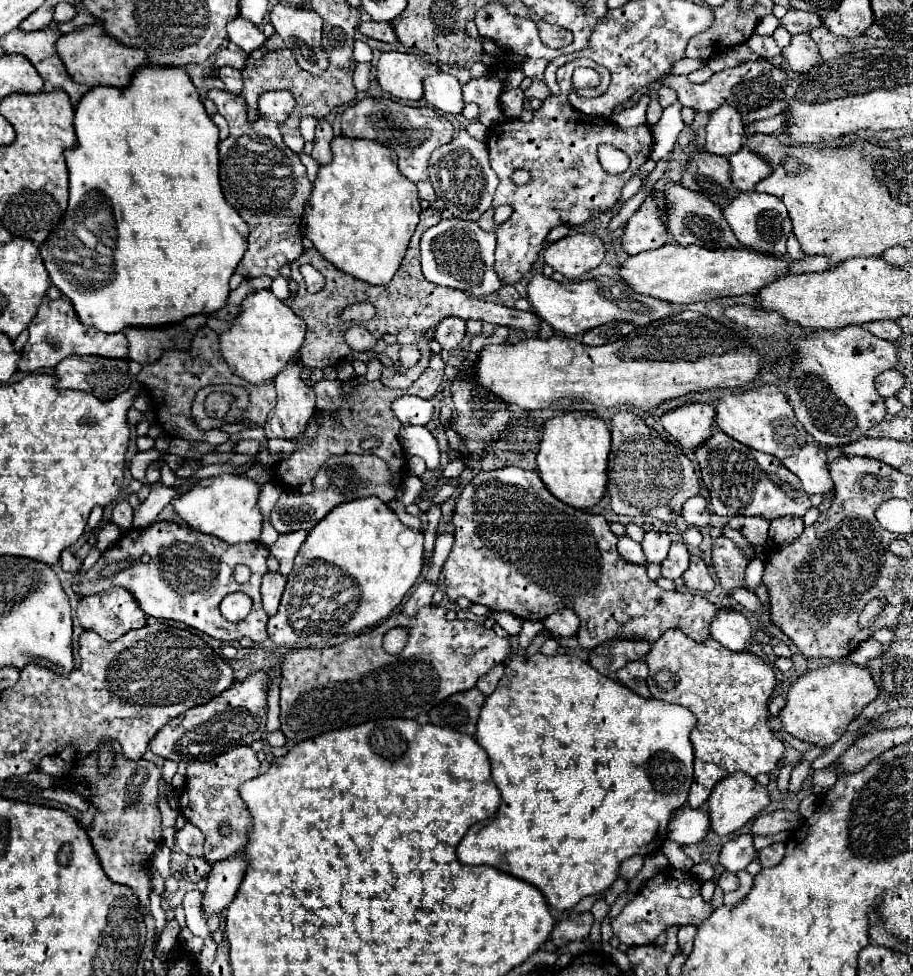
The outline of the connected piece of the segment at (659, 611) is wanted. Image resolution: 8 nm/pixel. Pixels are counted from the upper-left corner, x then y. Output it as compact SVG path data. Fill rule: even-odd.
M519 467L479 471L455 503L453 525L455 543L443 565L445 595L453 603L459 597L467 597L471 603L487 605L491 611L509 611L531 621L543 621L553 611L569 607L581 619L577 637L585 649L593 649L613 637L647 639L653 643L667 629L681 629L695 641L709 637L709 623L717 611L713 603L701 595L665 591L647 577L645 565L623 561L617 553L617 537L611 533L607 519L563 505L549 493L537 471Z

